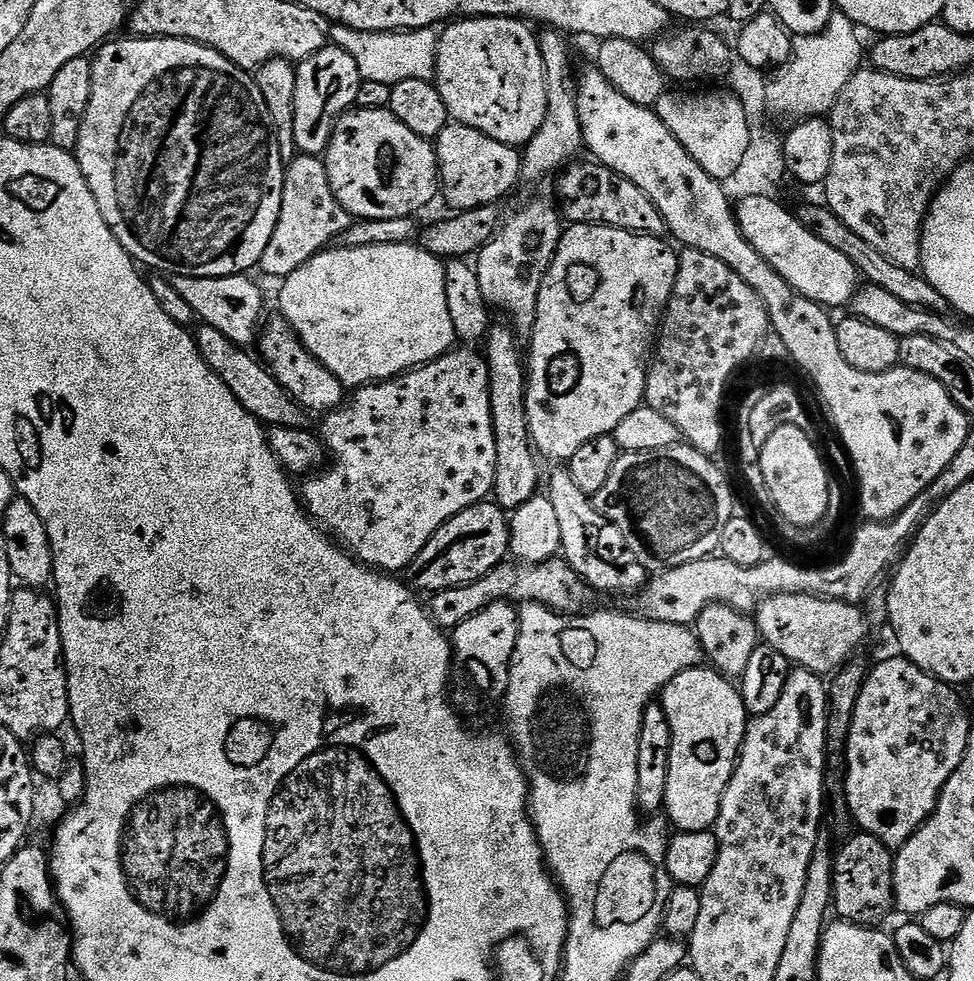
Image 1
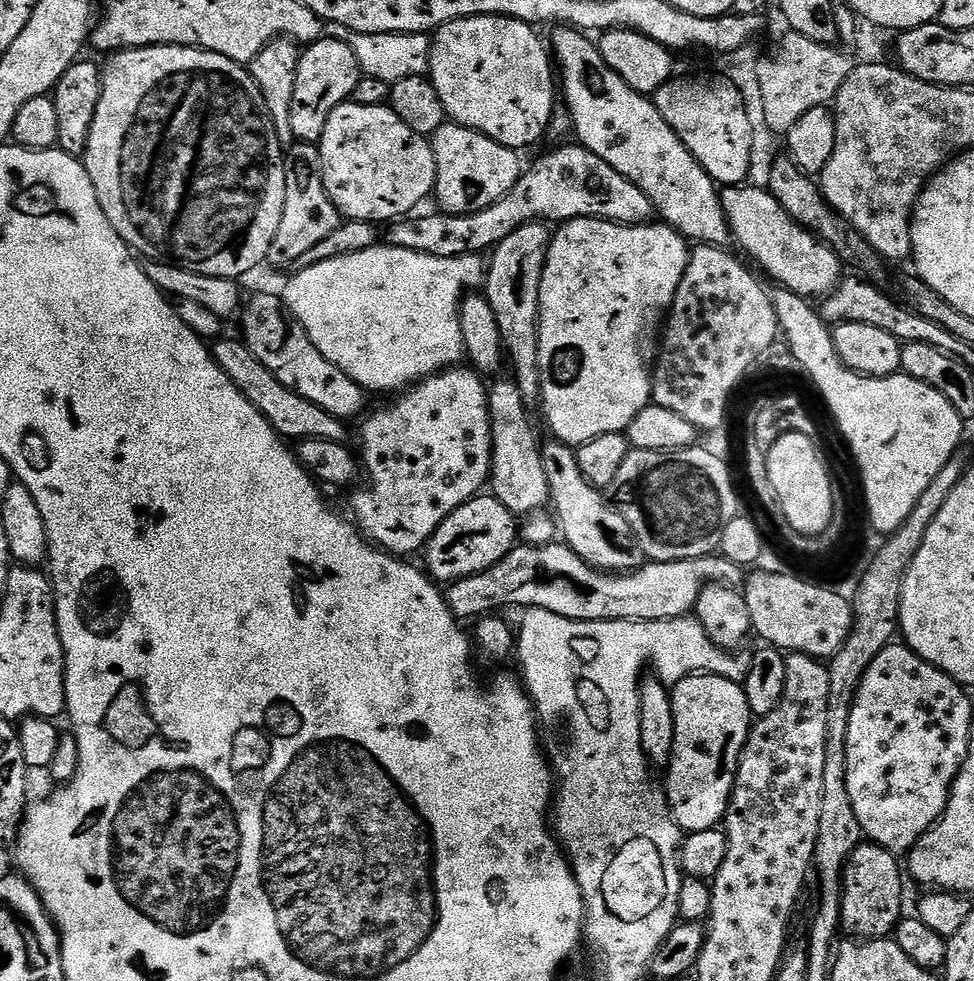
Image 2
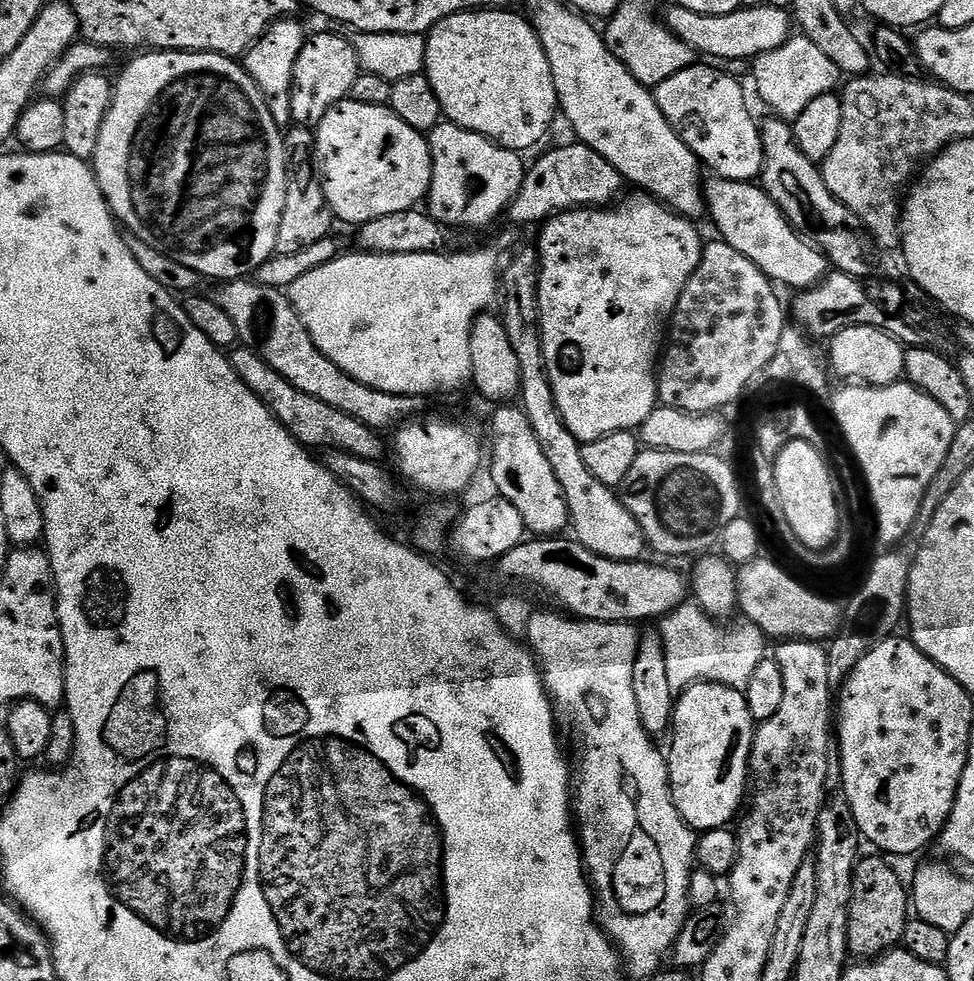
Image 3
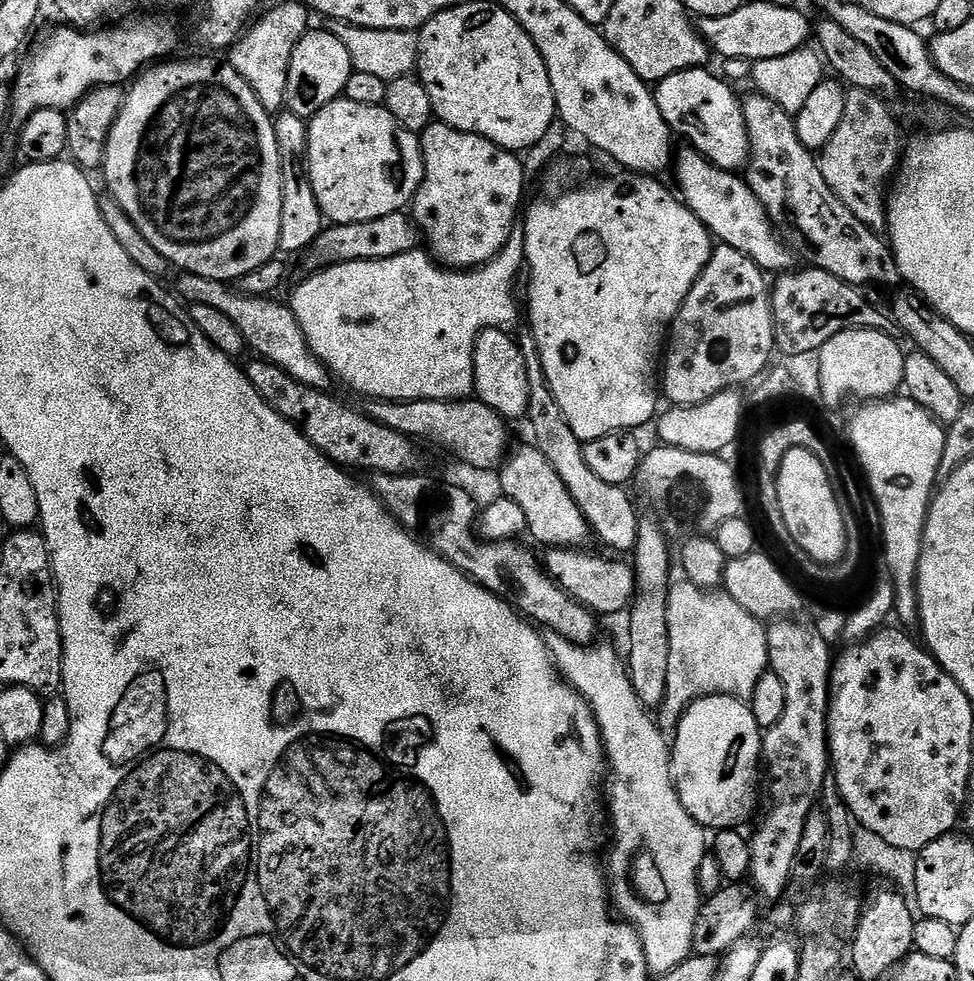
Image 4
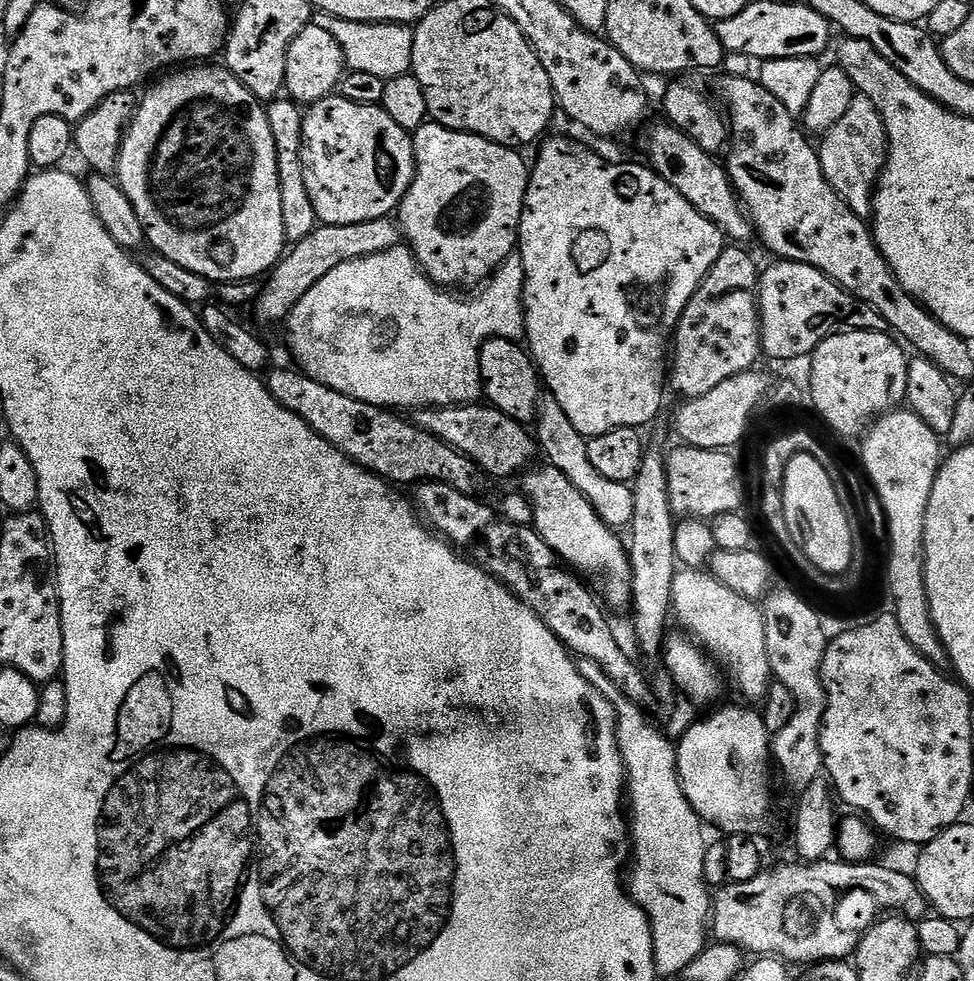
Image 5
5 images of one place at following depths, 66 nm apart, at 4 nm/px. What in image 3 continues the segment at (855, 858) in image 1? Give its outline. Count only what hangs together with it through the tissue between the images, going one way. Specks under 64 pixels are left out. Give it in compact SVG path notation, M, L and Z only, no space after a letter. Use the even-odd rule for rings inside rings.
M865 855L852 876L852 897L848 914L848 951L856 958L879 958L903 941L910 919L910 892L883 855Z

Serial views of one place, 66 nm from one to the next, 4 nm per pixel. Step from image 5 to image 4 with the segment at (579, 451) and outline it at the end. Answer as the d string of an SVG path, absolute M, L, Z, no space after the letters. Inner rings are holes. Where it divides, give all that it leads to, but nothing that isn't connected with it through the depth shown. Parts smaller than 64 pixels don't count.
M524 334L524 337L519 337L518 343L526 358L526 374L530 374L530 406L526 424L532 427L532 436L536 439L533 440L534 447L546 454L546 462L550 462L550 466L554 466L558 473L558 478L566 482L566 490L570 490L570 498L574 498L578 510L582 510L591 535L595 539L597 536L606 547L613 548L616 551L613 553L631 553L638 538L641 517L636 516L636 508L628 497L629 489L619 484L602 482L602 478L590 470L590 465L586 463L584 444L578 434L570 430L570 422L566 422L562 406L558 406L558 398L554 398L554 390L550 390L550 382L546 382L546 370L542 370L536 339L531 334Z

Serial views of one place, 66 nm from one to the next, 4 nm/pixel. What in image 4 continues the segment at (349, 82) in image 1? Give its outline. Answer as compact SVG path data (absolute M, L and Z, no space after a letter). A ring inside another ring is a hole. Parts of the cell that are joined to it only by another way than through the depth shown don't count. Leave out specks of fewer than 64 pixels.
M310 30L298 42L294 50L294 58L290 58L290 74L286 78L286 108L287 111L305 118L311 118L330 102L341 99L344 95L346 82L350 82L353 74L350 53L346 46L334 38L326 30Z

